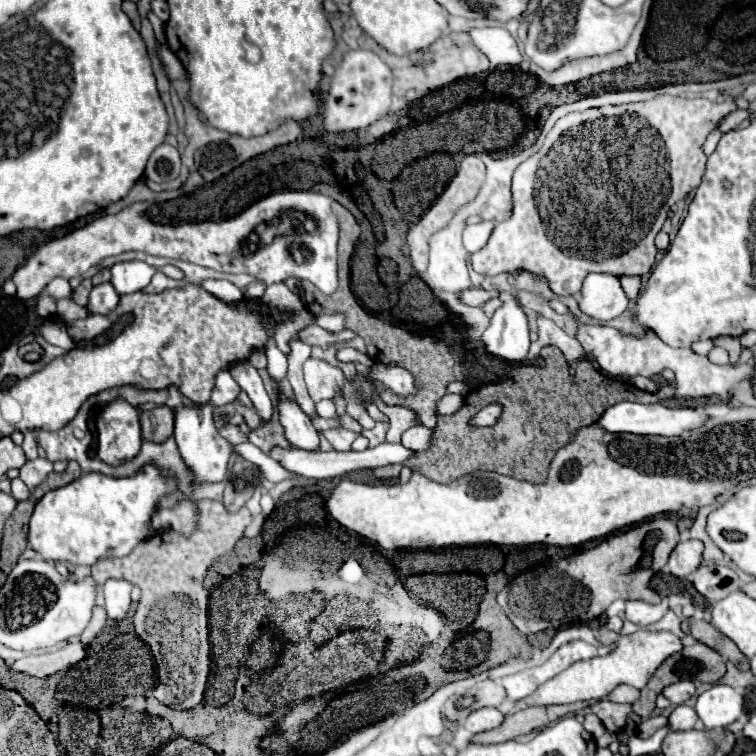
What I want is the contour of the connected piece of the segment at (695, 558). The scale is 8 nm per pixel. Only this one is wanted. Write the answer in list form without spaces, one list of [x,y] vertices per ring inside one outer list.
[[[701,540],[679,542],[677,548],[671,552],[667,566],[669,566],[673,576],[685,578],[693,570],[697,570],[697,566],[701,564],[701,554],[703,554],[703,542]]]

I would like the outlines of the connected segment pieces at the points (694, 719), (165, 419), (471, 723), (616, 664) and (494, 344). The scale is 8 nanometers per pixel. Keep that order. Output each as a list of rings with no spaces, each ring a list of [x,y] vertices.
[[[677,706],[669,718],[667,718],[667,726],[669,730],[691,730],[699,724],[699,716],[695,714],[695,710],[691,706]]]
[[[157,406],[141,412],[141,432],[143,438],[151,442],[167,440],[173,434],[173,410],[167,406]]]
[[[479,708],[475,712],[469,714],[469,718],[465,720],[465,728],[471,734],[479,734],[479,732],[487,732],[497,728],[503,722],[503,714],[497,708]]]
[[[669,609],[658,622],[649,627],[633,624],[631,620],[627,620],[626,616],[621,630],[621,642],[613,652],[609,652],[607,656],[601,656],[601,658],[575,662],[561,674],[543,682],[531,696],[527,696],[527,708],[529,706],[551,706],[551,704],[571,704],[571,702],[579,702],[579,700],[603,700],[605,694],[609,694],[613,688],[617,688],[621,684],[631,684],[635,688],[643,688],[649,682],[651,674],[663,664],[665,658],[669,658],[671,654],[679,652],[681,648],[685,648],[693,642],[699,642],[684,632],[683,634],[687,636],[685,640],[679,640],[675,634],[667,632],[667,628],[669,628],[665,622],[667,616],[677,615]]]
[[[501,292],[503,304],[495,310],[489,328],[481,336],[485,352],[507,362],[523,362],[529,350],[529,326],[523,306],[515,292]]]

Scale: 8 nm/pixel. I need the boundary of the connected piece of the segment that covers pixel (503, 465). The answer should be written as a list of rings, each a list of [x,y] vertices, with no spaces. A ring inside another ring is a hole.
[[[545,346],[541,358],[543,366],[509,366],[505,380],[479,386],[465,396],[465,404],[455,414],[439,416],[437,426],[431,430],[429,448],[415,452],[407,460],[407,466],[441,484],[449,484],[473,470],[491,470],[517,480],[543,484],[555,452],[571,442],[575,430],[595,424],[609,406],[625,400],[647,404],[675,396],[673,386],[661,386],[655,396],[637,390],[631,384],[601,374],[589,360],[577,362],[577,378],[573,382],[567,372],[567,360],[555,346]],[[489,404],[503,406],[499,420],[491,428],[469,426],[469,418]]]

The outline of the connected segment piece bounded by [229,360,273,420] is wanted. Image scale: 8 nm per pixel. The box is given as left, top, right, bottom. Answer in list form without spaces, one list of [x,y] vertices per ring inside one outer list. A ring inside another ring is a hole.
[[[237,360],[231,368],[229,368],[233,380],[241,386],[241,390],[245,390],[253,402],[253,406],[257,408],[259,416],[263,420],[271,420],[273,416],[273,404],[271,404],[271,398],[269,394],[265,392],[263,388],[263,382],[261,382],[261,376],[257,372],[255,366],[249,364],[249,360]]]

